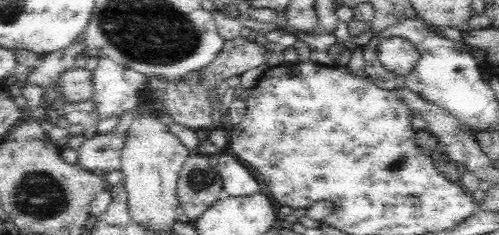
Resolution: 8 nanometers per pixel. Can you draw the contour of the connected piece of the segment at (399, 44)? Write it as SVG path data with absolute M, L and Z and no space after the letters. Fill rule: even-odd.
M392 37L380 43L378 58L386 70L404 75L418 59L418 50L402 37Z

